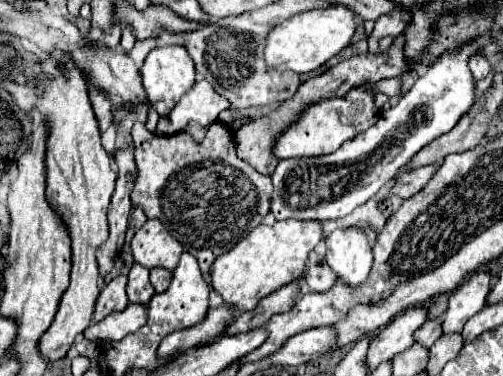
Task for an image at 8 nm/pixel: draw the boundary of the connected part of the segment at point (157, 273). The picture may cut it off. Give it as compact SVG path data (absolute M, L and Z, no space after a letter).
M152 268L150 270L150 282L156 292L164 292L172 282L172 272L166 268Z

